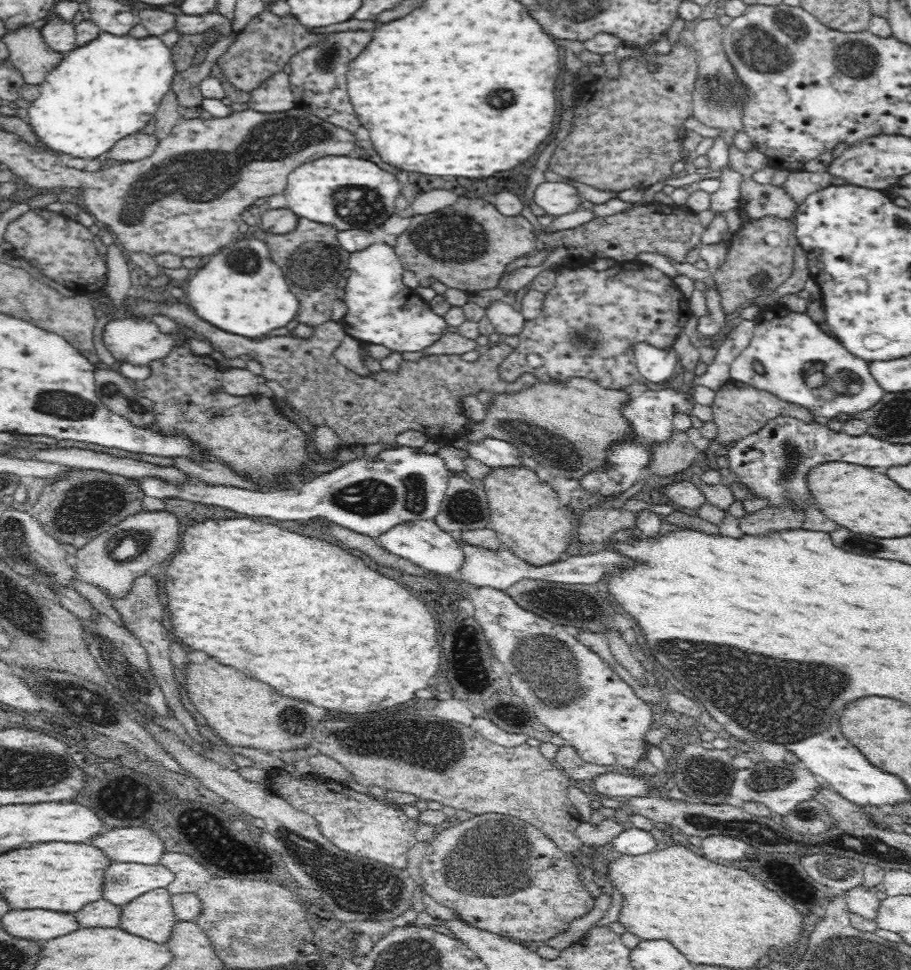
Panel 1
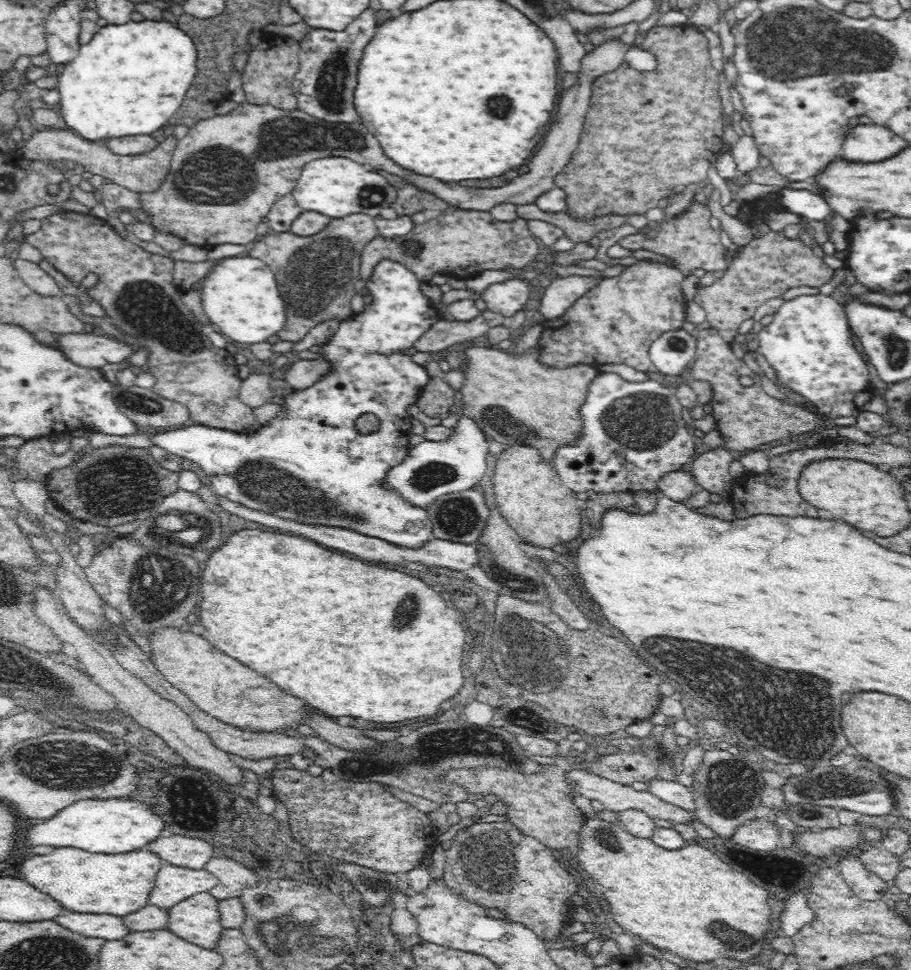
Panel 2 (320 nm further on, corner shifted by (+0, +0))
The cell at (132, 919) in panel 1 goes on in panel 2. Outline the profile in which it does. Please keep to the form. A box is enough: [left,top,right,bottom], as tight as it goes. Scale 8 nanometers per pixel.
[162,892,222,949]

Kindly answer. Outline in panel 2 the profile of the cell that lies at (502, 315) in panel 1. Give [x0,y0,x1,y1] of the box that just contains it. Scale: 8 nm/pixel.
[481,280,529,321]

